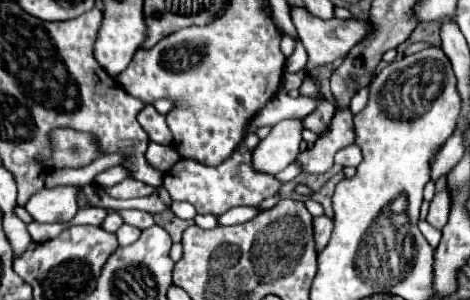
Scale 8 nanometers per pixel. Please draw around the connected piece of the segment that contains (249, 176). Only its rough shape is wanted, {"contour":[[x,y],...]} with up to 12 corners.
{"contour":[[257,134],[225,164],[179,160],[165,174],[171,200],[221,216],[279,192],[253,168]]}

